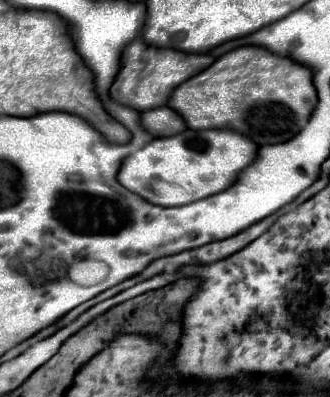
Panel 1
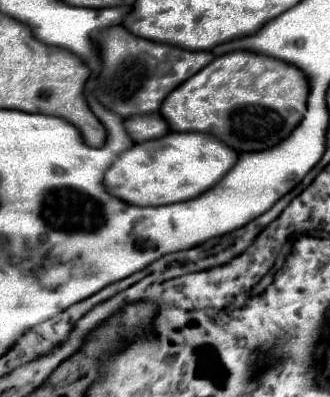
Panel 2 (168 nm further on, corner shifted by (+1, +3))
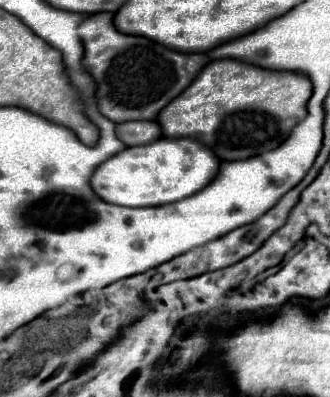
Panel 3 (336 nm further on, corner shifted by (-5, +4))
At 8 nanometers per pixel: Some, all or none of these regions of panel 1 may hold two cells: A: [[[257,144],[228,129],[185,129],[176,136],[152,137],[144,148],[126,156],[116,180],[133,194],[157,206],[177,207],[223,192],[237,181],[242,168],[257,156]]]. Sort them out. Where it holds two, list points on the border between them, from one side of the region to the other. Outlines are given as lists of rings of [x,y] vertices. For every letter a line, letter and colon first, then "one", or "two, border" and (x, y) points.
A: one

